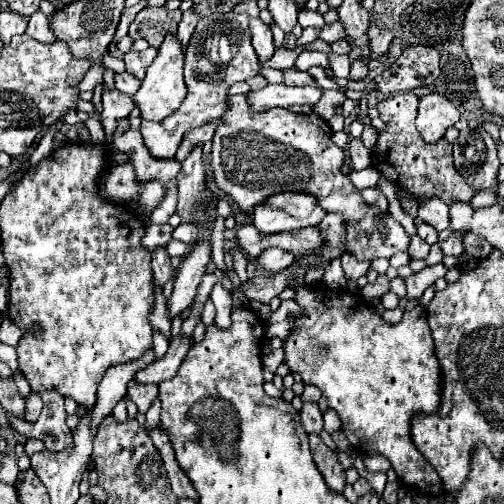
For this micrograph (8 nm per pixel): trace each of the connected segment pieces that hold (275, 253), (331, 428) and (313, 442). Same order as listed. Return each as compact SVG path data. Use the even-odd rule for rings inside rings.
M268 249L268 251L264 251L264 253L256 259L256 263L258 263L262 269L266 269L266 271L276 273L276 271L294 267L294 265L296 265L296 257L294 257L292 253L282 251L282 249Z
M328 409L328 411L324 413L324 431L334 433L334 431L338 431L338 429L340 429L340 419L338 419L338 415L336 415L332 409Z
M310 435L310 451L312 451L312 457L314 457L314 463L318 467L318 471L322 473L326 485L336 491L336 493L342 493L344 487L346 487L346 475L344 475L344 469L338 461L338 455L336 451L328 449L324 445L324 441L316 435Z

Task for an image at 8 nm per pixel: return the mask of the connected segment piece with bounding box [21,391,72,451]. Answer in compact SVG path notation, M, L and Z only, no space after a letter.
M48 391L42 395L44 407L40 418L34 424L33 431L21 434L27 440L39 439L44 441L46 449L50 451L64 451L72 447L72 435L66 427L66 411L64 411L64 397L58 391Z

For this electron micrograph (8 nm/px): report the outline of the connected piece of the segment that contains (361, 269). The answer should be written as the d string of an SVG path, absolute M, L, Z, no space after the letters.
M344 253L344 255L342 255L342 267L344 267L346 279L356 281L358 277L362 277L362 275L368 273L370 261L358 261L352 253Z

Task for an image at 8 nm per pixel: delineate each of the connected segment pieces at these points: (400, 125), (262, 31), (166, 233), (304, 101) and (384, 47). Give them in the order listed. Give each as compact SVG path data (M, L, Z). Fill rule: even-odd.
M414 91L392 95L388 99L382 99L376 105L376 109L380 113L378 117L384 121L386 127L378 133L376 147L370 155L372 167L376 167L376 171L382 177L396 183L400 189L406 189L416 201L438 197L446 205L454 201L470 203L470 199L476 195L476 189L470 187L456 171L452 163L452 145L446 139L440 139L436 143L426 143L422 135L416 131L414 119L418 111L418 95Z
M250 17L250 33L252 33L252 47L260 61L266 61L276 51L272 43L272 31L270 25L266 25L260 17Z
M150 223L146 227L146 237L142 237L142 243L146 247L146 251L154 251L156 247L164 247L170 239L172 239L172 227L170 225L156 225L156 223Z
M266 85L258 91L248 91L246 99L252 111L262 113L274 107L288 109L292 105L314 105L322 91L316 87L288 87L288 85Z
M381 30L370 39L370 57L378 58L388 52L393 40L393 34L388 30Z

